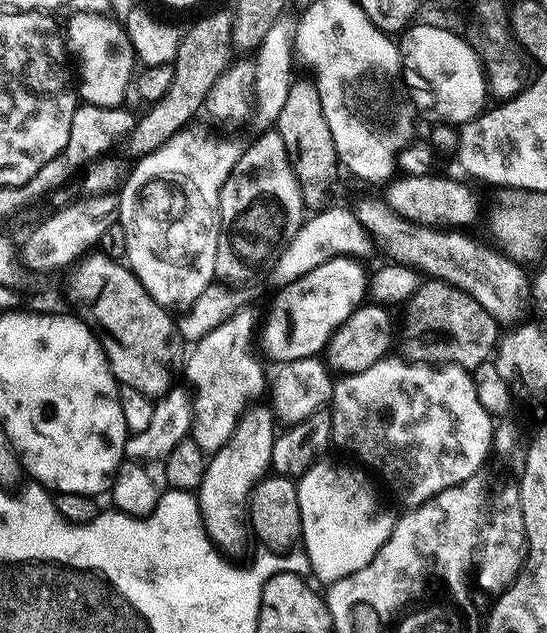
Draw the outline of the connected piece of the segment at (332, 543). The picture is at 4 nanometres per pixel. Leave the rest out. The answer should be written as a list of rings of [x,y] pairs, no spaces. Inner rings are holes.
[[[326,460],[315,461],[304,476],[297,478],[296,484],[302,520],[300,543],[306,547],[313,580],[333,583],[372,563],[388,535],[392,535],[396,513],[386,509],[378,498],[378,489],[370,482],[371,474],[365,468]]]

